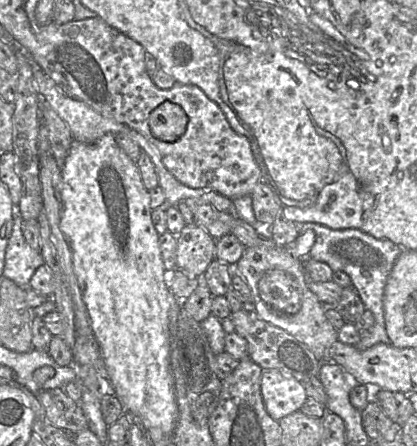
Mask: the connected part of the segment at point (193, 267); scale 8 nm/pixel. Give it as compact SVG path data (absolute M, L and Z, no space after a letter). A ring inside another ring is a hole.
M185 225L177 235L176 269L203 276L216 258L216 240L203 228Z

